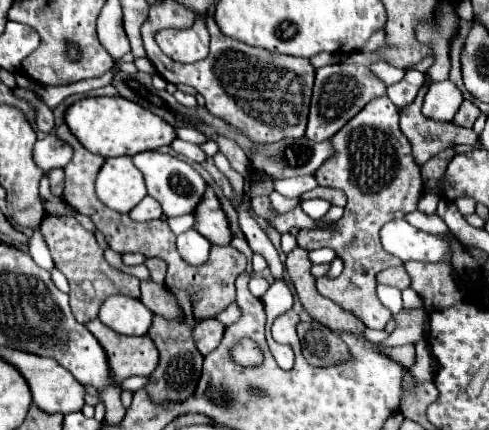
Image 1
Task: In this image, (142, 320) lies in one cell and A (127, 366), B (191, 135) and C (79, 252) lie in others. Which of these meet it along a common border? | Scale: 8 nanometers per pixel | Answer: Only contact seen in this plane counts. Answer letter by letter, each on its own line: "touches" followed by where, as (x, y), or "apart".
A: touches (119, 332)
B: apart
C: touches (113, 294)

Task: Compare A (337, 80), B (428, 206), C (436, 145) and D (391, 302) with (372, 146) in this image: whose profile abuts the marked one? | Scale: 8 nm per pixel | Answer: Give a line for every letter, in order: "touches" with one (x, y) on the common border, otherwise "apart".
A: touches (356, 114)
B: touches (419, 200)
C: touches (408, 140)
D: touches (382, 302)

